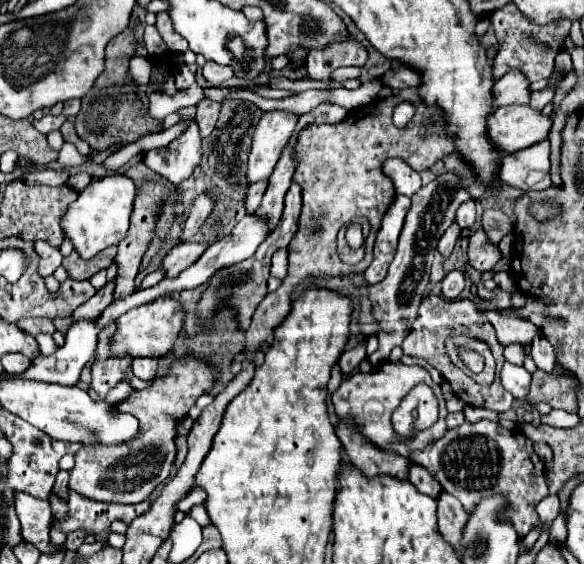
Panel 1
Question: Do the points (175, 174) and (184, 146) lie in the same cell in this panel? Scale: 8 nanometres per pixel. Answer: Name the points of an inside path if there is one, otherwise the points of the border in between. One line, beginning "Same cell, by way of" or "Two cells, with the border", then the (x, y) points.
Same cell, by way of (180, 161)

